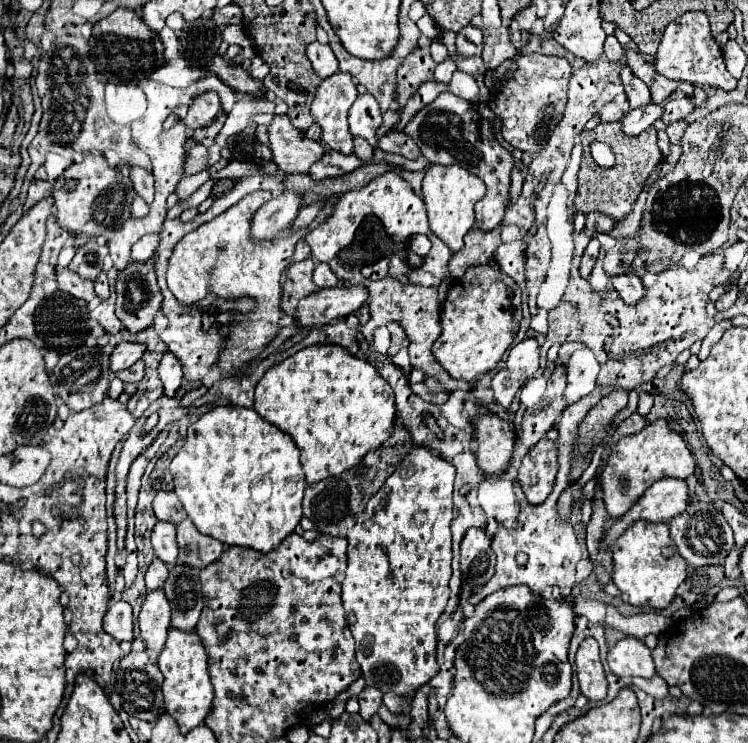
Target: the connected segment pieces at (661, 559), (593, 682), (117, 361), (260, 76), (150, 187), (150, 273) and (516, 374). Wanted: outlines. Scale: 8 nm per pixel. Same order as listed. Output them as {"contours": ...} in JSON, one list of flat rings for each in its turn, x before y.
{"contours":[[[636,522,614,544,612,582,628,598,632,606,668,608,676,596,676,588,686,578,686,562,674,550,666,524]],[[586,638,576,652,576,676,580,682,580,692,592,700,600,702,606,698,608,682,604,678,604,668,598,654,598,642]],[[122,340,122,342,114,348,114,352,110,354,110,372,116,374,116,372,120,372,120,370,130,368,136,360,140,360,140,356,142,356,144,350,146,350,144,344,136,344,136,342,126,342,126,340]],[[254,56,248,72,250,72,250,76,252,76,254,80,258,80,258,82,260,82,260,80,264,80,264,76,268,74,268,70,270,70,270,68,268,68,268,64,266,64,260,56]],[[130,168,130,180,134,184,136,194,146,204,150,204,152,198,154,198,154,178,152,178,152,174,148,170,144,170,144,168]],[[150,262,128,264,116,282,116,296,116,316,130,334,152,326,152,318,162,302,154,266,150,266]],[[524,338,510,350,506,366,498,370,498,374,492,378,494,398,506,410,510,408,514,394,538,370,538,358,538,342,534,338]]]}

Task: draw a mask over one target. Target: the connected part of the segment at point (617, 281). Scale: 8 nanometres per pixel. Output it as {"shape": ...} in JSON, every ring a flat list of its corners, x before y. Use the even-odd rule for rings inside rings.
{"shape":[[618,276,618,278,614,278,612,284,614,284,616,292,620,294,620,298,626,304,636,306,638,302,642,302,642,298,644,298,644,286,642,286,642,282,636,276]]}

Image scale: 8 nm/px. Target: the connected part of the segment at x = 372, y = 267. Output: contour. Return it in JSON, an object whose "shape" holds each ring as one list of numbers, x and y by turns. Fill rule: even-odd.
{"shape":[[383,257,374,263,370,263,361,267,361,273,371,280,380,280,388,274,389,258]]}

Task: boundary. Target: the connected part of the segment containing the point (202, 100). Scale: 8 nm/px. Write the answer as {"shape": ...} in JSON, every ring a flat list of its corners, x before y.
{"shape":[[204,92,200,96,194,98,188,116,186,116,186,126,190,130,198,130,198,128,206,128,214,122,216,114,220,110,220,98,216,92]]}

